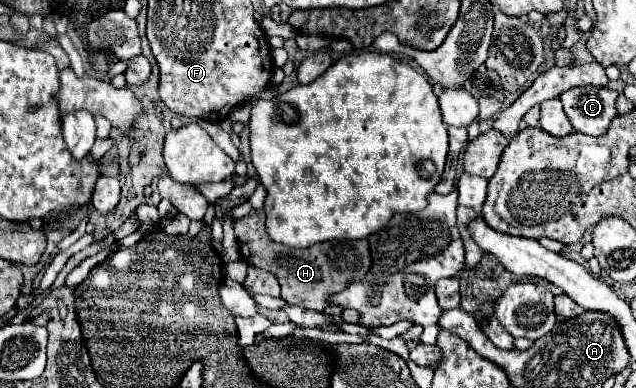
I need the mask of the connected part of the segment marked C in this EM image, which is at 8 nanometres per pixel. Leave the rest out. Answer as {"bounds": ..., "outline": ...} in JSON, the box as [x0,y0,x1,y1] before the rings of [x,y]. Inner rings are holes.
{"bounds":[561,87,617,135],"outline":[[[573,87],[561,97],[563,109],[575,131],[585,135],[603,135],[617,115],[617,91],[607,87]]]}

